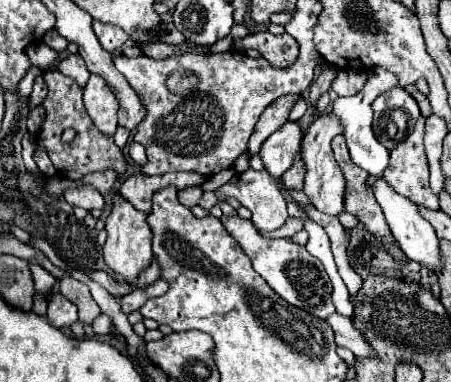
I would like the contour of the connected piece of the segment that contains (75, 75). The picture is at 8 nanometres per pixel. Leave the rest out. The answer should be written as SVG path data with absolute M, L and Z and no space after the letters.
M70 55L68 59L60 61L58 71L72 77L72 79L76 79L80 87L84 87L88 77L90 77L90 71L86 69L86 63L84 63L84 59L80 59L80 55Z

